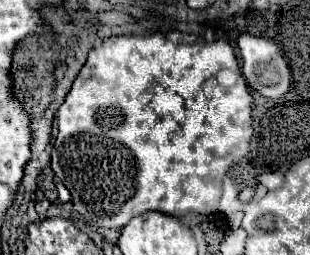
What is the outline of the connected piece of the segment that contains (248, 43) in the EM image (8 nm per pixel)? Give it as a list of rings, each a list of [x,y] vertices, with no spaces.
[[[242,34],[238,38],[242,74],[248,86],[266,98],[280,98],[290,88],[290,68],[280,48],[262,36]]]

